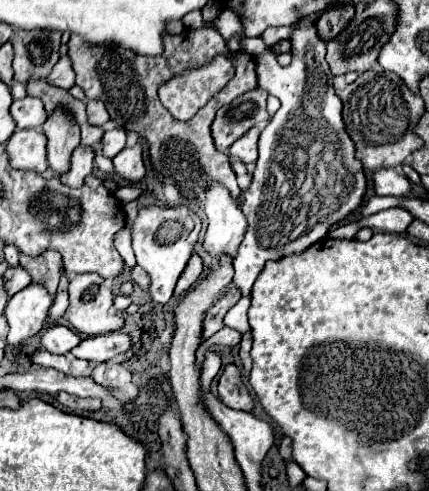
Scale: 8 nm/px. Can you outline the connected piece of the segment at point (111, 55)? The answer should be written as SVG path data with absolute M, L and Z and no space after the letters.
M204 25L202 29L194 29L194 31L188 29L184 31L184 35L164 33L162 39L164 39L164 53L156 57L148 57L148 55L138 55L120 45L90 45L82 37L72 35L68 43L70 47L68 55L76 71L76 85L82 87L88 99L102 99L110 113L110 119L116 121L118 127L126 131L136 131L138 135L146 137L146 141L150 143L150 159L156 175L164 183L172 181L184 193L184 197L190 197L190 195L196 197L196 193L200 195L204 191L204 185L208 185L208 181L220 181L232 193L232 197L238 197L240 187L236 183L236 173L232 171L228 157L216 151L216 147L212 145L210 125L212 125L214 113L222 105L234 101L236 97L240 97L242 93L258 85L254 59L248 53L236 55L234 59L236 75L230 79L230 83L214 95L212 101L208 101L194 115L194 119L182 123L182 121L176 121L168 113L168 109L164 109L164 105L160 103L156 93L158 85L166 79L176 77L188 67L204 65L204 61L210 61L214 55L224 51L226 41L210 25Z

